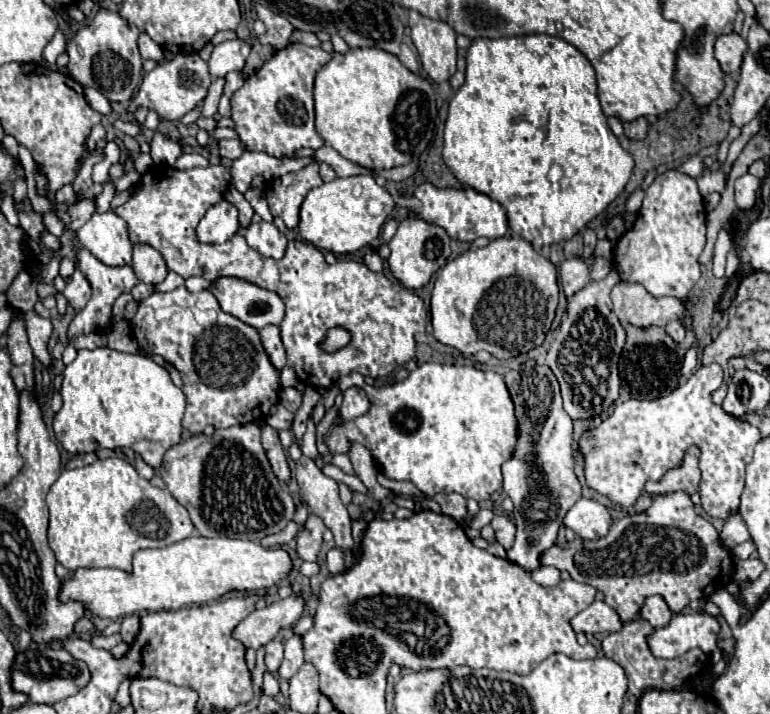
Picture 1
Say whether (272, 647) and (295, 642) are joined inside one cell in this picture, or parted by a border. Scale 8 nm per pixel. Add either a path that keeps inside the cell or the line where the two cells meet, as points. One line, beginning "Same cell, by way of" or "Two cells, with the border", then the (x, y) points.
Two cells, with the border (276, 676), (278, 673), (278, 668), (280, 668), (280, 664), (283, 660), (284, 640)

